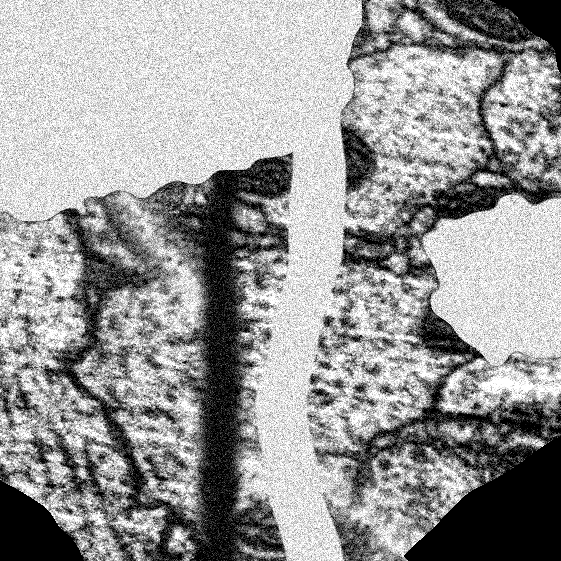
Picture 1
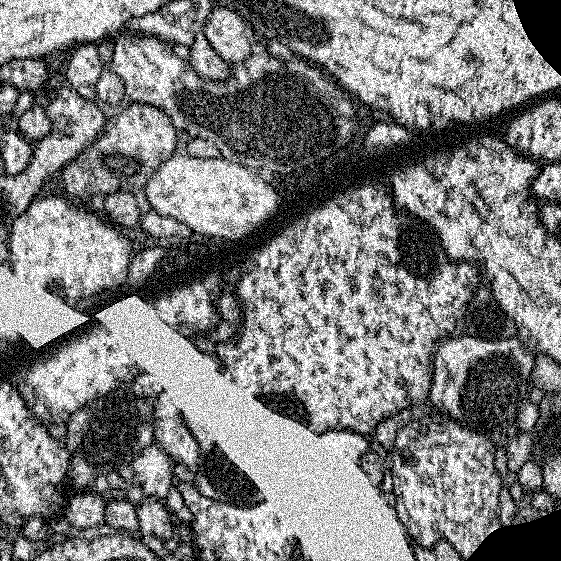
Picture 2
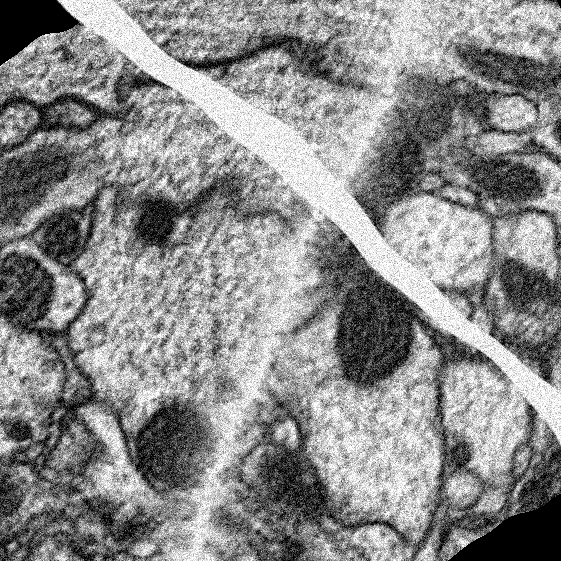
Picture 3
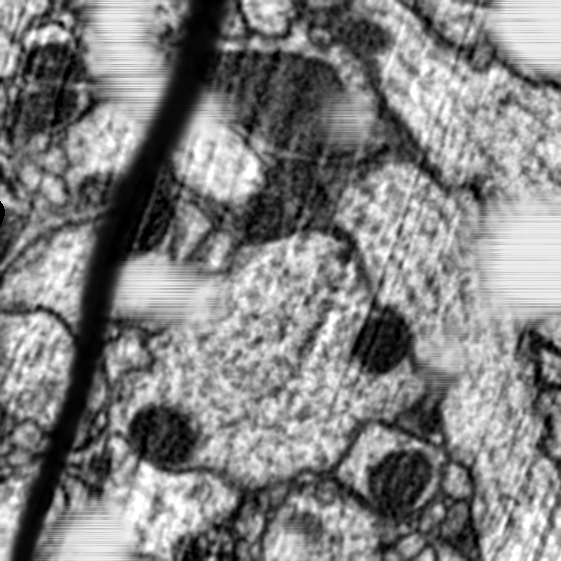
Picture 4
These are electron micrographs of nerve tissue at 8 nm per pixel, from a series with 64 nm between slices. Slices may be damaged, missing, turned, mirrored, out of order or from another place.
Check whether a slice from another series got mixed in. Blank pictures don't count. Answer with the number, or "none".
none

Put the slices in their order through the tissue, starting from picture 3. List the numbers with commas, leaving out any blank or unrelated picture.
3, 2, 1, 4

